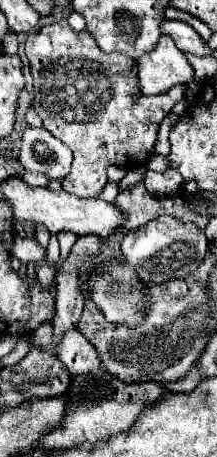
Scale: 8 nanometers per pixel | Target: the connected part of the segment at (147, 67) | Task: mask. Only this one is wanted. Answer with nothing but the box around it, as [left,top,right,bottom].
[138,35,196,95]

